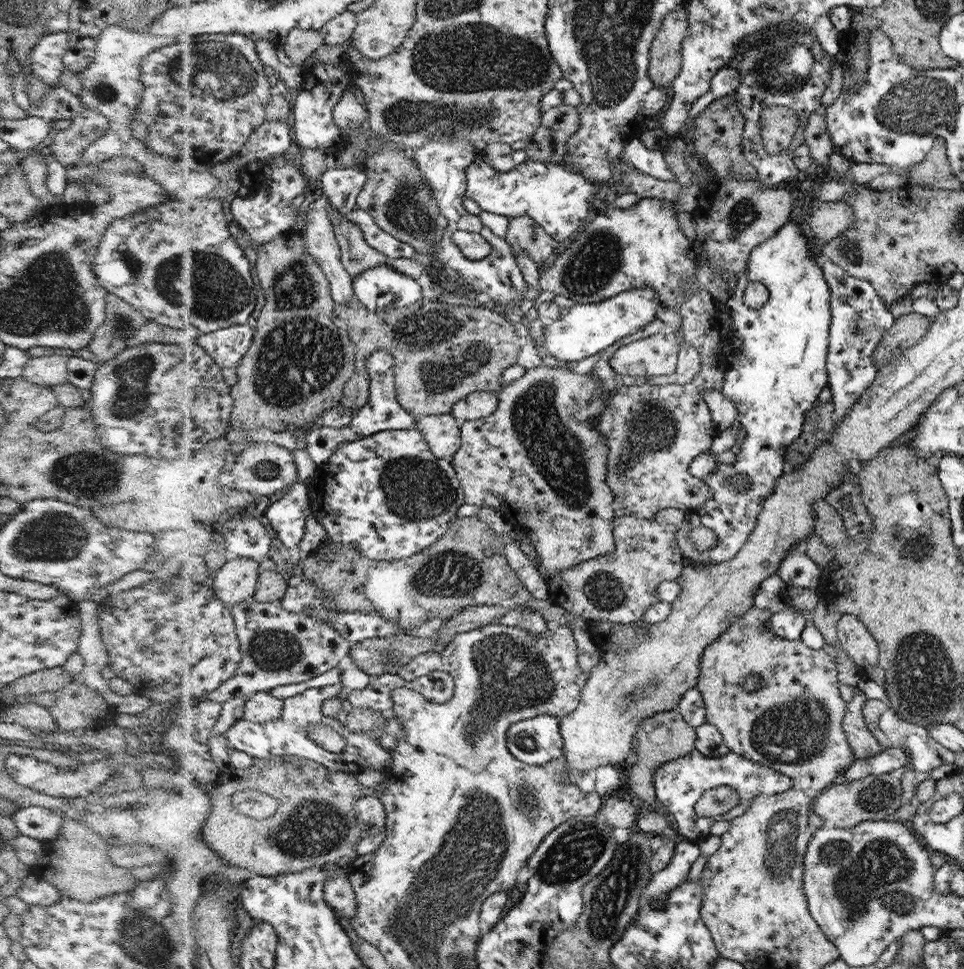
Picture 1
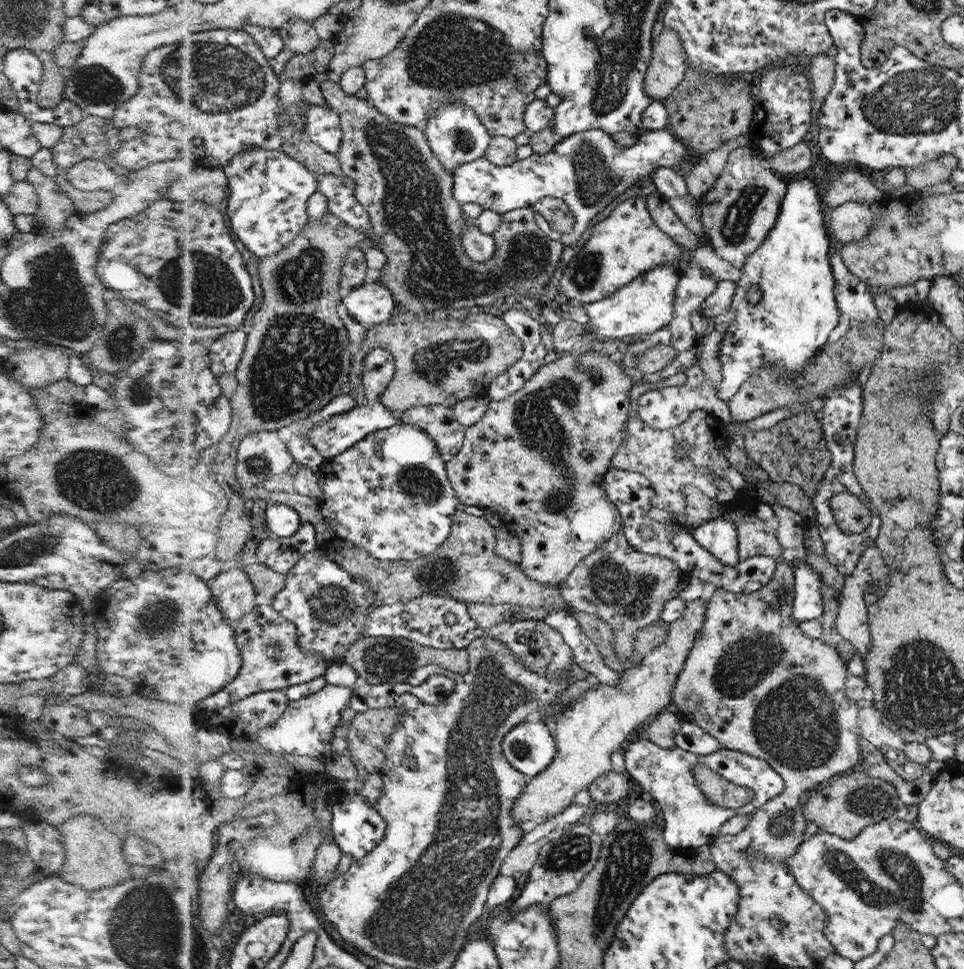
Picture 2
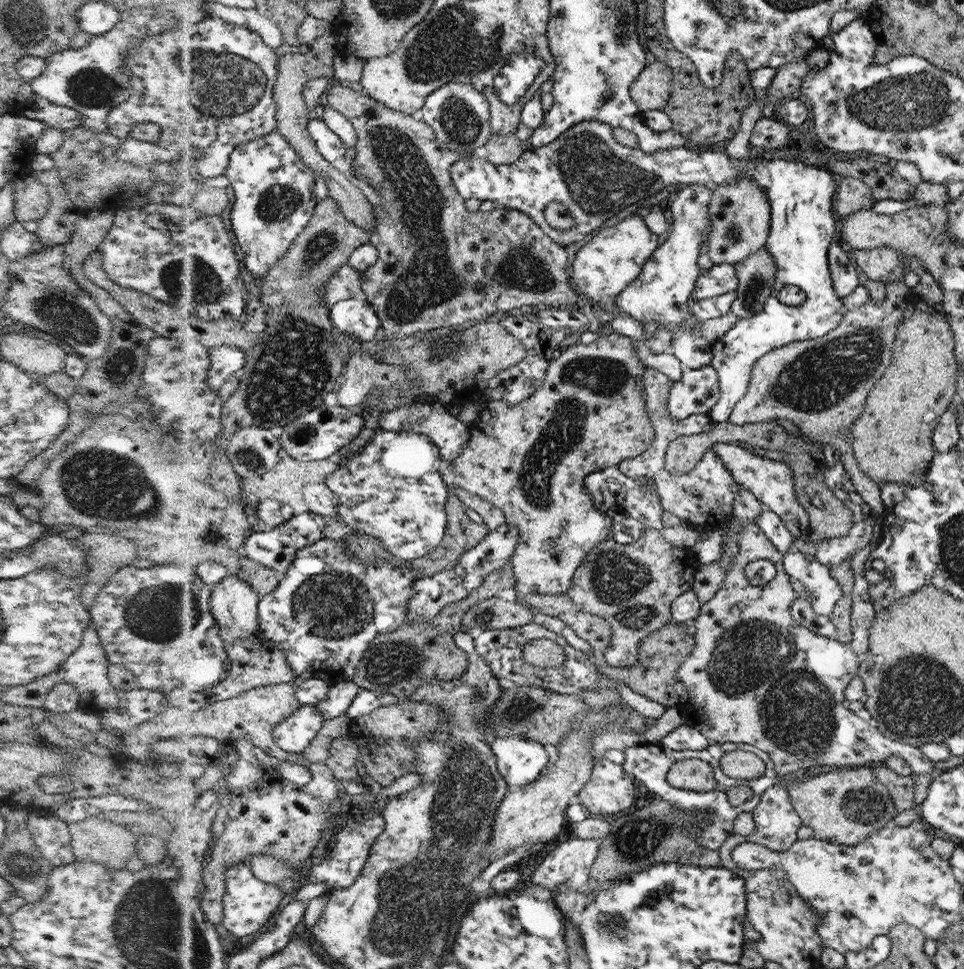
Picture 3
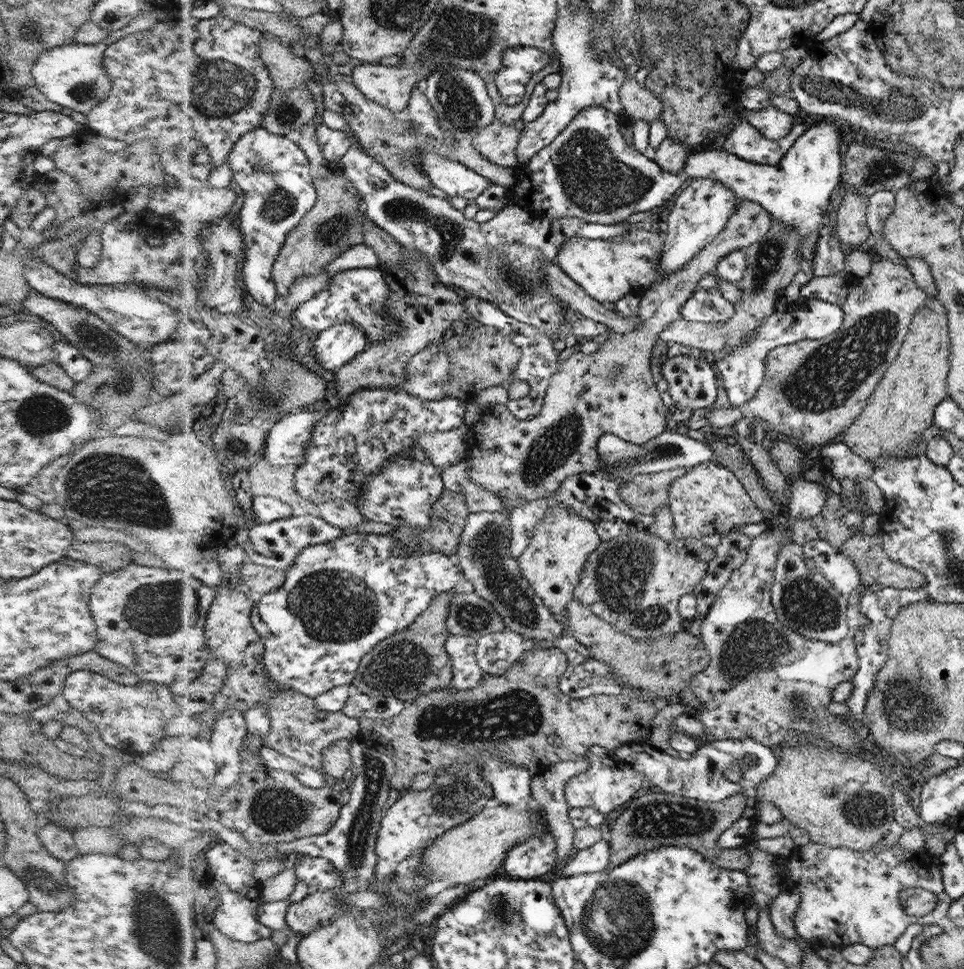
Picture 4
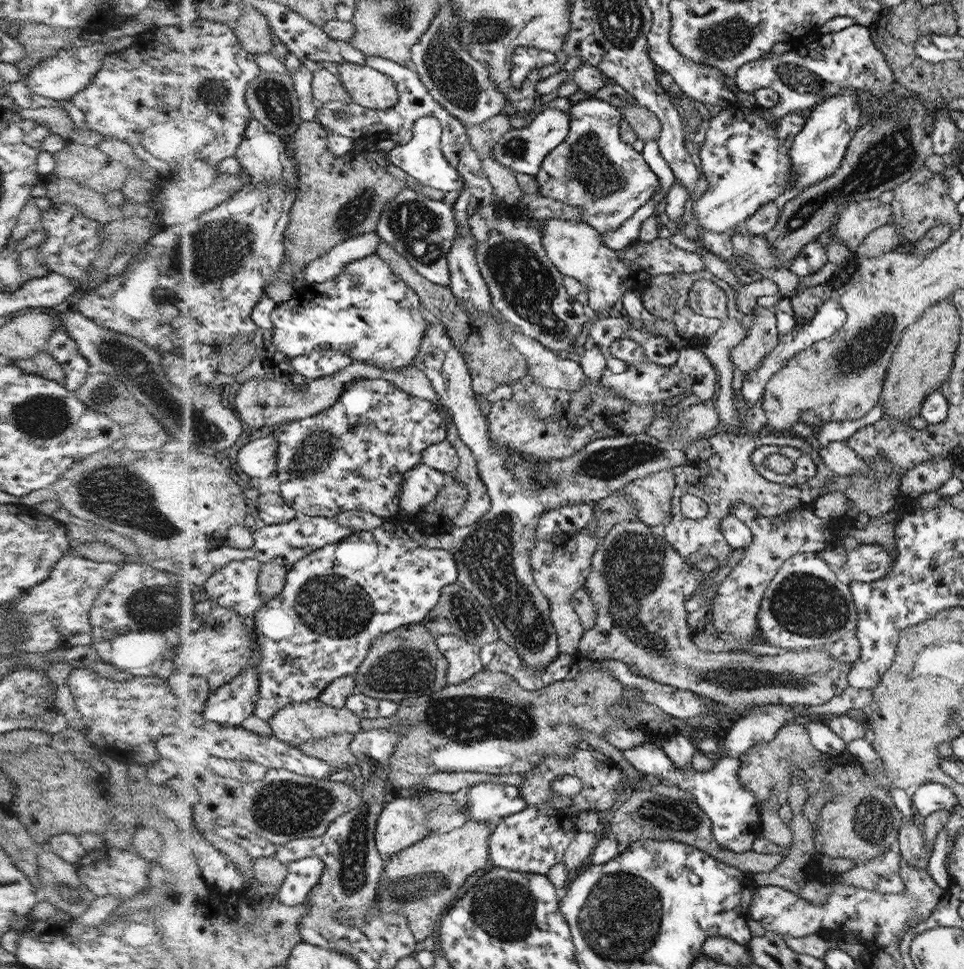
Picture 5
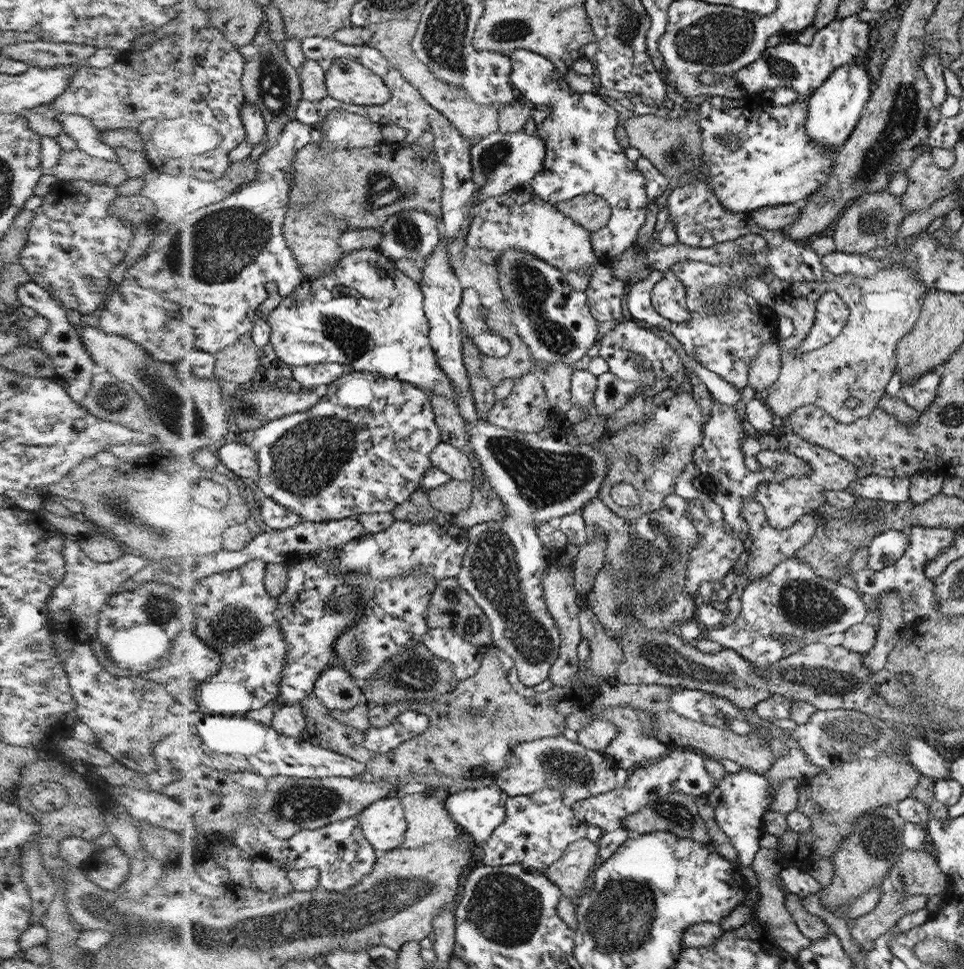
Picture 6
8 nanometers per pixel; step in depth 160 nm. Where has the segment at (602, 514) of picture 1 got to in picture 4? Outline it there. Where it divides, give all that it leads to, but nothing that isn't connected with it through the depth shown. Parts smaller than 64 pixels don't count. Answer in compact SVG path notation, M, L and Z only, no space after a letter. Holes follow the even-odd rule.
M741 199L737 209L728 220L725 230L702 251L693 256L692 262L677 274L652 283L641 293L639 317L641 325L632 332L608 332L608 337L600 340L601 347L592 354L578 351L561 361L559 371L552 375L545 392L539 413L530 420L518 419L509 411L507 404L495 403L485 408L482 420L470 426L468 438L468 478L499 496L504 507L514 510L525 507L536 500L554 498L567 478L580 473L596 473L606 468L599 452L600 438L612 434L630 444L644 444L656 439L666 430L672 410L664 404L655 385L650 361L653 346L670 323L681 318L681 308L690 298L696 284L707 272L714 271L717 264L732 251L750 247L765 239L773 226L774 218L758 201ZM554 505L546 511L546 517L536 524L533 536L524 552L517 558L522 577L533 586L534 593L542 597L553 616L564 624L564 635L570 634L569 614L566 606L574 596L574 589L581 581L581 573L589 556L601 546L601 535L594 522L574 514L568 505Z

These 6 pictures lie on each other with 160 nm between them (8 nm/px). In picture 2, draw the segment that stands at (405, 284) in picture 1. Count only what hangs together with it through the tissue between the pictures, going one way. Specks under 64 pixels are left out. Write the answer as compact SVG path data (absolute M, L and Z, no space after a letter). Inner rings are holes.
M371 276L366 283L350 292L343 307L355 318L357 325L370 329L385 327L396 314L399 304L389 285Z

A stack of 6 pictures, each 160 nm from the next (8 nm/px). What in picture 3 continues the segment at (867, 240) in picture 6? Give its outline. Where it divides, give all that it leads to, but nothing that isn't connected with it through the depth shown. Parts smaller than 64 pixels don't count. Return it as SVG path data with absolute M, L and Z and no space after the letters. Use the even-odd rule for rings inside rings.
M852 177L841 178L835 200L835 212L840 218L846 218L862 209L870 209L875 202L871 188L867 184Z

